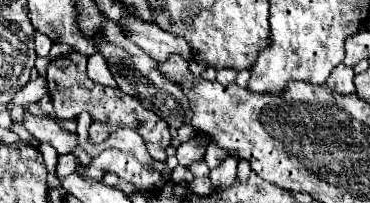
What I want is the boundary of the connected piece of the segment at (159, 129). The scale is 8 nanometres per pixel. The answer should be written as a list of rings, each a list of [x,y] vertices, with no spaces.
[[[71,51],[67,55],[53,59],[47,69],[47,85],[49,85],[49,93],[53,97],[57,117],[75,119],[81,111],[91,113],[93,123],[89,127],[89,141],[93,145],[101,145],[119,127],[131,127],[145,139],[145,145],[153,159],[167,161],[165,149],[171,143],[169,125],[161,117],[157,117],[153,111],[147,111],[135,97],[125,95],[121,89],[93,83],[87,77],[87,57],[85,55]]]

